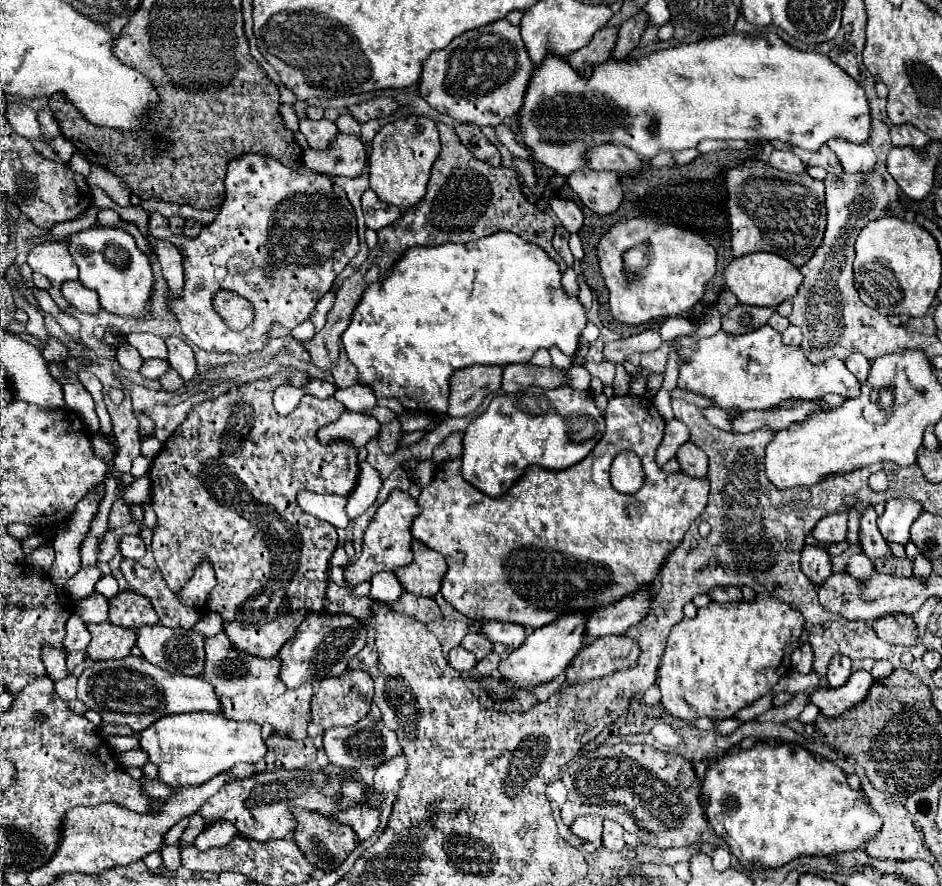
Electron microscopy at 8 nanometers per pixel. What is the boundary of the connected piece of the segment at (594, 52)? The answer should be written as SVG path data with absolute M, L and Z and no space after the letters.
M613 26L601 28L585 48L581 48L579 52L573 52L567 58L567 62L571 62L571 68L581 70L581 74L583 74L583 72L591 72L591 66L607 62L611 56L611 50L615 46L617 32L619 32L619 28L613 28Z

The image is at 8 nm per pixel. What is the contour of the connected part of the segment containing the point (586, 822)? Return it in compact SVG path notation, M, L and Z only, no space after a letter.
M579 816L571 824L571 832L585 842L599 842L603 832L603 818L599 816Z

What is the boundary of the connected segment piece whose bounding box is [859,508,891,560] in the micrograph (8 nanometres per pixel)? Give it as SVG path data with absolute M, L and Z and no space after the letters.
M867 508L863 512L863 518L861 518L861 532L859 532L859 538L861 538L861 548L863 552L871 558L871 560L877 560L877 558L883 558L883 556L889 556L891 550L887 546L887 542L883 540L877 524L877 514L873 508Z

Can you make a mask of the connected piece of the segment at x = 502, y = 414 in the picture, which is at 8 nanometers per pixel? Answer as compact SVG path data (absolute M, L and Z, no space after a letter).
M531 386L515 396L499 394L465 430L461 476L479 492L497 498L533 464L545 470L565 470L581 462L603 432L605 420L595 408L591 392L579 392L569 386L557 390Z

